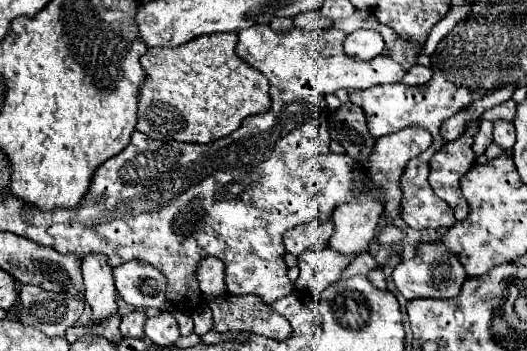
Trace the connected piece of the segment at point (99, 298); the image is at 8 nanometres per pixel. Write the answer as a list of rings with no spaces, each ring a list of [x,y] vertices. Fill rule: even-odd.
[[[89,255],[81,263],[83,283],[85,283],[85,301],[91,307],[91,319],[83,325],[87,329],[99,325],[103,319],[117,313],[117,291],[113,285],[111,265],[105,255]]]

